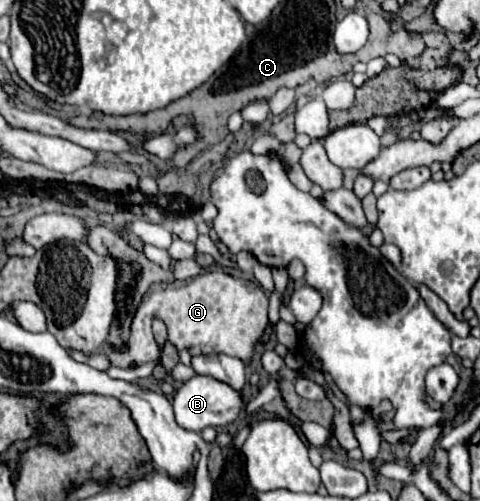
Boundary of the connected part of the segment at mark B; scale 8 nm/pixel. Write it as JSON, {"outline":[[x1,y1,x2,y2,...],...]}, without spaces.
{"outline":[[194,375,176,391,172,405,174,405,176,421,180,427,190,429,190,431,202,431,204,427,224,427,224,425,234,423,244,407,244,399,242,399,242,391,232,389,230,385,214,377]]}

